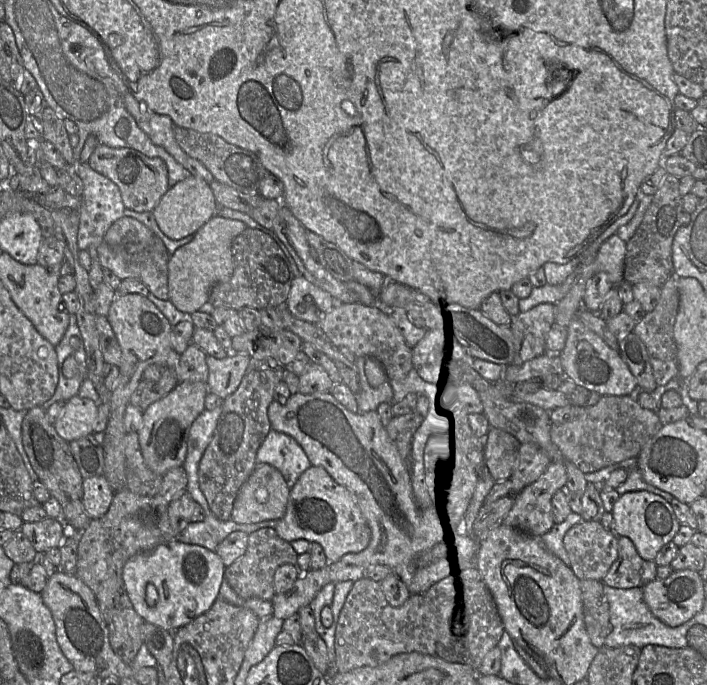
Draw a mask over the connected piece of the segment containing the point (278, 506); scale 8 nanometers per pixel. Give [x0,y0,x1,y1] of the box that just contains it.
[231,464,290,524]

